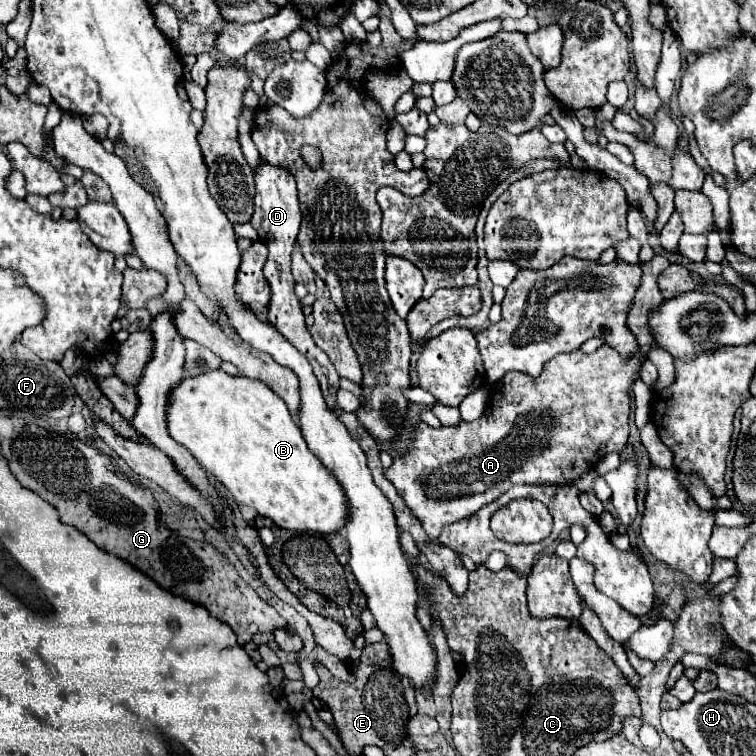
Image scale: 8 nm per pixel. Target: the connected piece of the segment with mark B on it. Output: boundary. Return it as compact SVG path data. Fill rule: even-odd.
M220 368L188 376L168 394L166 424L172 440L182 444L208 474L216 476L238 504L254 508L260 516L296 534L332 534L344 526L346 500L340 484L336 484L336 478L308 452L306 440L294 424L284 400L272 394L262 380L230 376Z

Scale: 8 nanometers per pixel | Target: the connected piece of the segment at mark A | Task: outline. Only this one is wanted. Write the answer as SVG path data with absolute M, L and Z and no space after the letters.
M656 254L650 262L640 264L644 276L642 276L640 288L638 288L634 300L632 300L632 306L630 306L628 318L626 318L628 328L630 328L630 332L636 336L636 344L638 344L638 352L636 352L634 356L622 358L612 346L600 346L600 348L598 348L596 352L592 352L592 354L584 354L582 350L576 350L576 352L570 352L570 354L560 354L560 356L548 360L548 362L544 364L544 368L542 368L542 374L536 376L536 378L534 378L534 376L528 376L528 374L524 374L524 372L508 372L508 374L498 382L498 386L492 386L488 408L486 408L486 412L484 412L478 420L474 420L474 422L462 422L462 424L458 424L458 426L442 426L442 428L432 428L432 426L420 422L420 424L416 426L412 450L410 450L404 458L396 458L394 464L384 472L384 476L396 486L398 494L404 498L404 502L406 502L406 506L412 510L412 514L416 514L418 518L432 518L432 516L428 516L428 514L440 514L440 512L442 512L442 514L446 514L446 520L450 520L450 524L452 524L452 522L458 522L458 520L462 520L462 518L472 516L472 512L476 512L476 510L482 508L484 504L488 504L488 502L492 502L492 500L498 500L498 498L500 498L504 492L508 492L512 486L518 486L518 484L572 484L580 474L592 470L592 466L594 466L602 456L606 456L608 452L622 452L622 448L624 448L624 444L626 444L626 440L628 440L630 390L632 390L634 382L640 378L640 368L642 368L644 360L648 358L648 350L650 350L650 346L652 346L652 336L648 336L648 312L650 312L652 308L656 308L656 304L660 304L660 300L664 300L664 296L662 296L662 292L660 292L660 288L658 288L658 276L660 276L660 272L664 272L668 266L670 266L668 258L664 258L664 256L660 256L660 254Z

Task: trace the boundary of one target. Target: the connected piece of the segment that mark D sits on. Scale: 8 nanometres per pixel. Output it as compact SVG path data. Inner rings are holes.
M260 162L254 180L256 180L256 196L254 196L254 214L250 218L250 224L256 228L260 240L268 248L268 260L264 264L264 276L266 276L270 290L272 290L272 298L268 304L268 322L280 334L284 334L284 338L288 338L288 342L300 354L304 354L308 358L308 362L320 382L324 400L330 408L330 404L336 404L338 372L332 368L330 358L314 344L310 332L304 324L304 314L300 308L300 300L294 294L294 280L290 274L290 254L292 254L292 248L294 248L294 242L298 236L298 228L302 222L302 212L300 212L300 204L298 204L298 196L296 196L296 182L288 170L282 170L282 168L264 164L264 162Z

